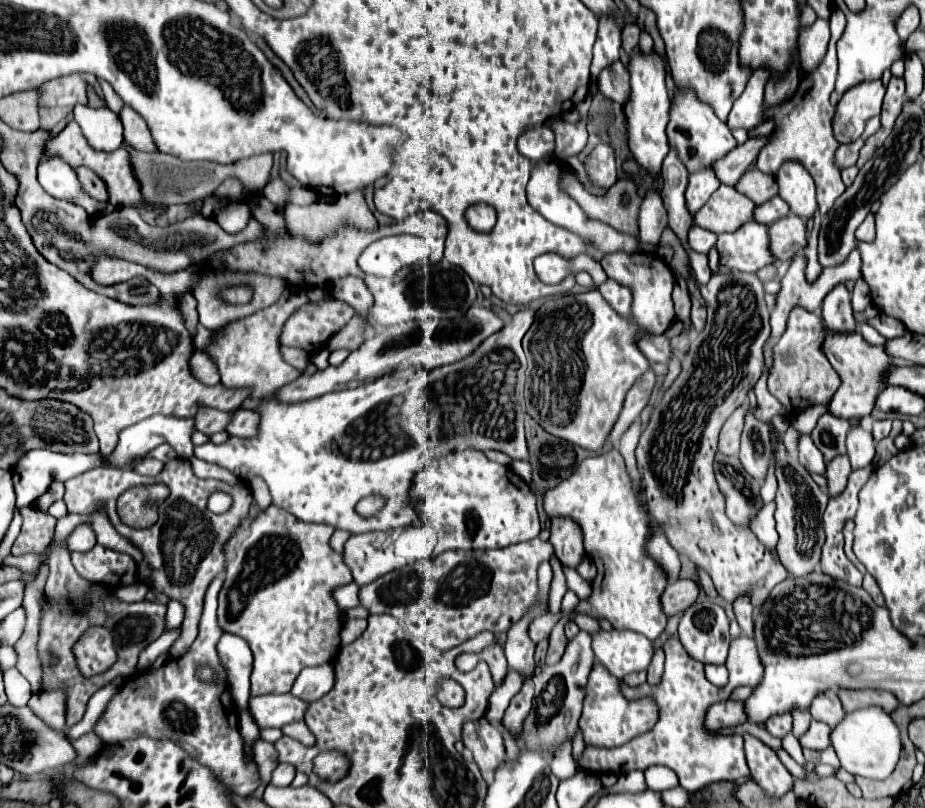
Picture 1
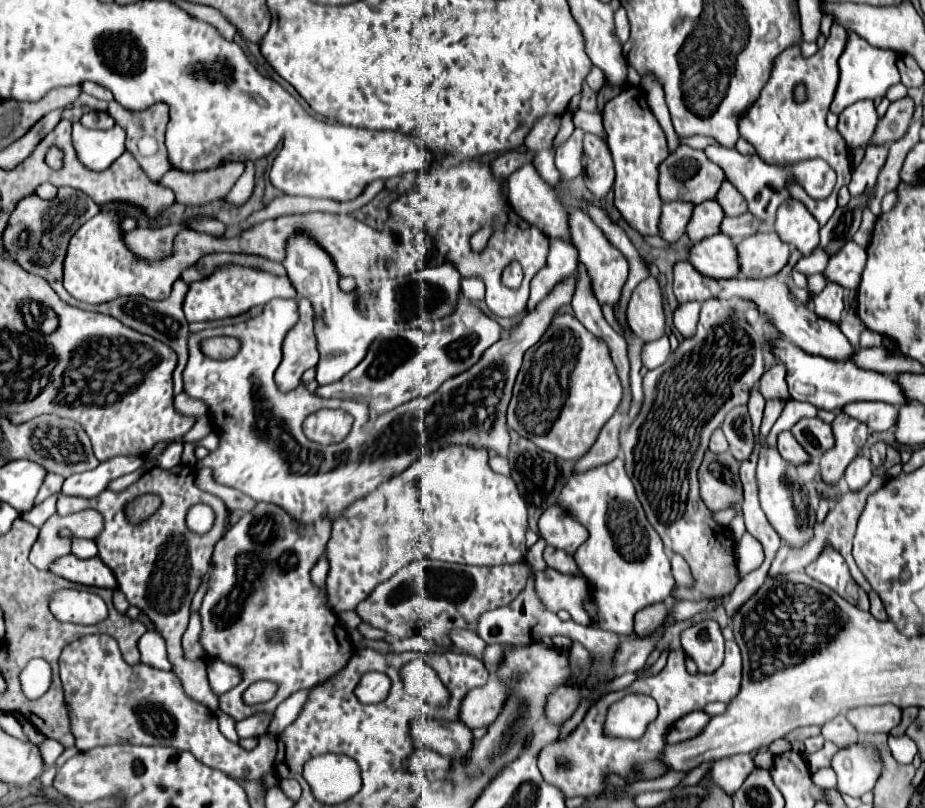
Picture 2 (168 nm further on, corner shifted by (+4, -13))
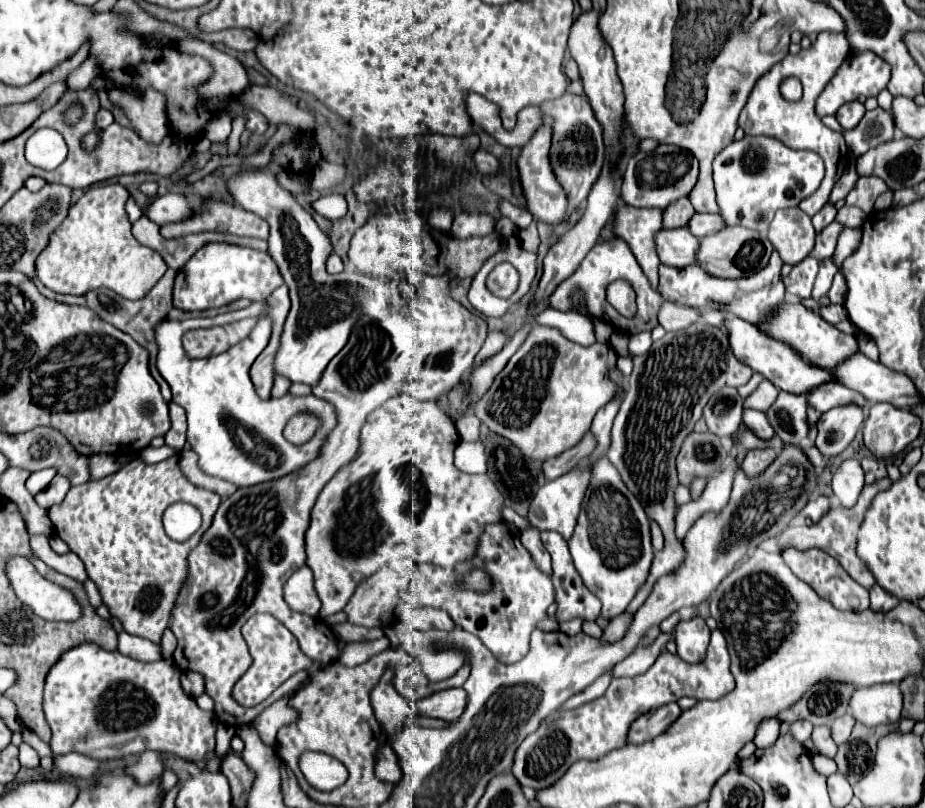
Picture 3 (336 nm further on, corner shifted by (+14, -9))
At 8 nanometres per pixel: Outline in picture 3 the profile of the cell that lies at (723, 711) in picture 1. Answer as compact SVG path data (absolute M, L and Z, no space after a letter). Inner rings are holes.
M668 703L668 705L662 705L654 711L640 715L632 723L626 743L628 745L640 745L640 743L646 743L646 741L658 737L660 733L664 733L668 729L668 725L672 725L678 719L680 713L682 713L682 709L676 703Z

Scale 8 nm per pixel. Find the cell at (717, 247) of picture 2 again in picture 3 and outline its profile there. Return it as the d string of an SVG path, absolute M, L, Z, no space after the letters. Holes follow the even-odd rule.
M678 227L678 229L660 229L656 233L656 253L660 255L660 263L670 265L670 267L686 267L696 263L696 251L698 251L698 239L688 231L688 227Z

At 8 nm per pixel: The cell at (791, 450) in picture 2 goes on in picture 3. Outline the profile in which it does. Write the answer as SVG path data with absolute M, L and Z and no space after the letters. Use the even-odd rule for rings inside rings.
M744 409L742 425L746 425L746 429L750 429L756 437L760 437L764 441L772 439L772 435L774 435L774 431L772 431L766 415L762 411L756 411L756 409Z

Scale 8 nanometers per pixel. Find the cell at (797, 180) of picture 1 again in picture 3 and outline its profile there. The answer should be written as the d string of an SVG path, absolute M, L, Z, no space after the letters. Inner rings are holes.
M798 207L778 211L768 231L770 243L780 253L780 259L788 265L798 265L810 255L815 237L811 217L804 215L804 211Z

